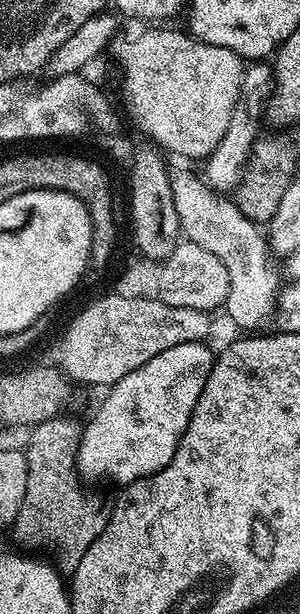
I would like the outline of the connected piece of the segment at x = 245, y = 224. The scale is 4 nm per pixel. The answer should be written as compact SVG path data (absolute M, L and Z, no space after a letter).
M176 172L171 176L171 195L178 214L181 234L217 256L227 271L228 317L238 328L256 331L260 324L273 316L282 281L276 269L277 262L269 250L265 234L248 217L242 215L233 200L223 199L198 173Z

